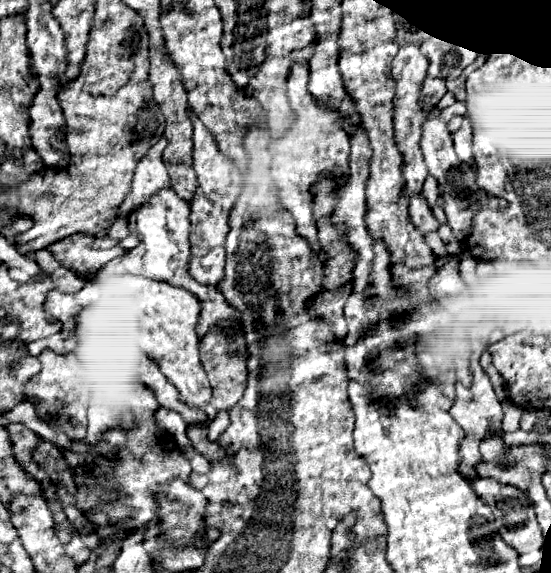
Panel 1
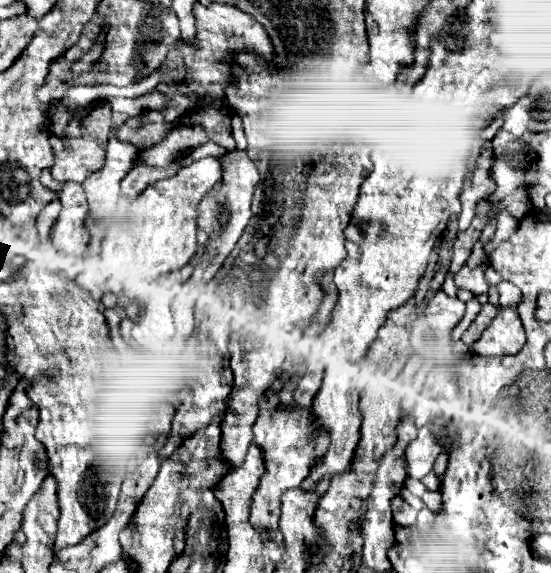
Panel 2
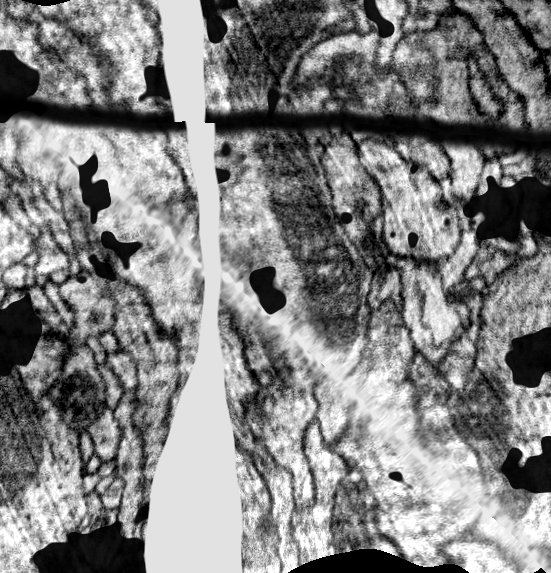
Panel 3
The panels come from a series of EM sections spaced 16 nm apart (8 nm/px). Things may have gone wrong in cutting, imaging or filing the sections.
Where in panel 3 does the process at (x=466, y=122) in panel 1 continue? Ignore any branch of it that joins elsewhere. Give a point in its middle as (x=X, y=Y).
(x=85, y=445)

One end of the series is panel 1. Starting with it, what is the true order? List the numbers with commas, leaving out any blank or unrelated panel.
1, 3, 2

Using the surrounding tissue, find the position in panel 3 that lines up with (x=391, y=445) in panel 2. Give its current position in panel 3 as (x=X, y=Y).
(x=134, y=425)

